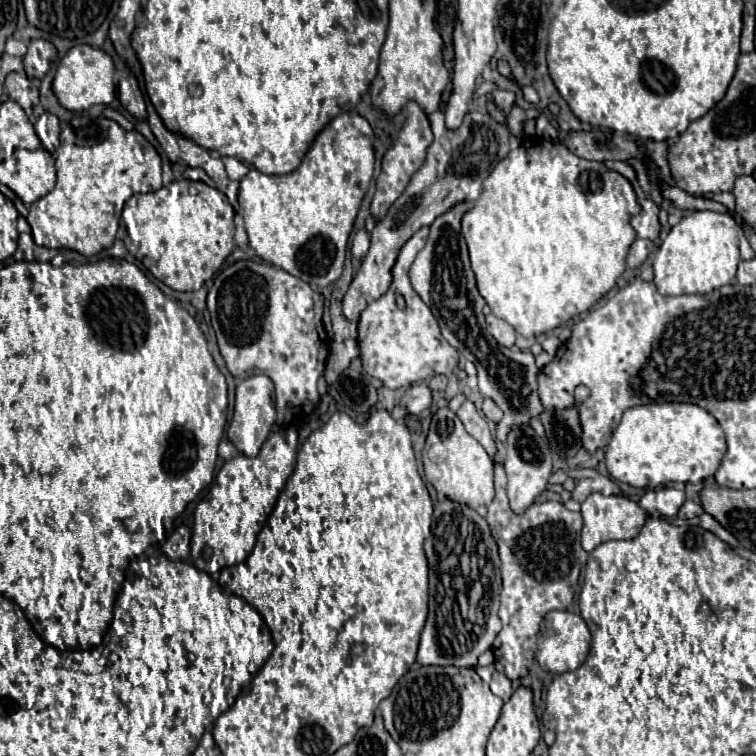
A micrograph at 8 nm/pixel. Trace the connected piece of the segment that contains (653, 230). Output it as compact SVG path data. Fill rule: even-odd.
M643 200L641 202L641 212L637 216L631 218L631 226L635 228L639 238L647 238L647 240L657 240L659 238L659 208L653 200Z

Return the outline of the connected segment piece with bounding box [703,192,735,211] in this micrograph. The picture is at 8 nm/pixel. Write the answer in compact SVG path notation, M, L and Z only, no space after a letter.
M732 192L704 194L703 197L715 200L716 202L725 205L730 211L733 211L735 209L735 198Z

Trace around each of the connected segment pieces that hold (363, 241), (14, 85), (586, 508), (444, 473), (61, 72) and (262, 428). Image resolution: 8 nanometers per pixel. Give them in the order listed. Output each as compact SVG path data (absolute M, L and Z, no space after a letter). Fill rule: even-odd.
M359 230L353 236L353 244L351 244L351 252L355 258L363 258L369 250L369 234L367 230Z
M17 72L7 74L5 88L9 98L17 102L25 112L31 112L31 108L39 104L39 90L31 84L31 80L25 74L17 74Z
M599 492L591 494L583 504L581 504L581 516L583 516L583 530L581 530L581 546L591 552L599 544L607 540L631 540L639 534L639 530L645 524L645 510L631 498L623 494L613 494L613 496L603 496Z
M447 406L439 408L433 414L427 442L423 448L423 468L427 482L433 484L439 494L447 496L453 502L465 504L469 508L479 508L487 506L495 496L491 458L487 456L483 446L479 446L479 442L465 430L459 416Z
M75 46L59 62L57 74L53 80L53 92L59 98L59 104L67 110L87 110L95 104L111 104L115 98L115 66L107 52L93 46Z
M259 374L259 376L251 376L243 382L239 382L237 392L235 392L235 408L233 408L233 418L231 424L227 428L227 438L235 444L235 448L253 458L259 454L265 438L271 432L271 426L275 424L275 390L273 390L273 382Z

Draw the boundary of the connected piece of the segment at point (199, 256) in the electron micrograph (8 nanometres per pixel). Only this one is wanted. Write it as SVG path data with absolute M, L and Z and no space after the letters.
M175 180L155 192L136 194L126 203L121 213L116 239L125 243L131 256L141 260L141 264L163 284L173 290L199 290L225 262L233 250L233 206L227 196L205 182Z

